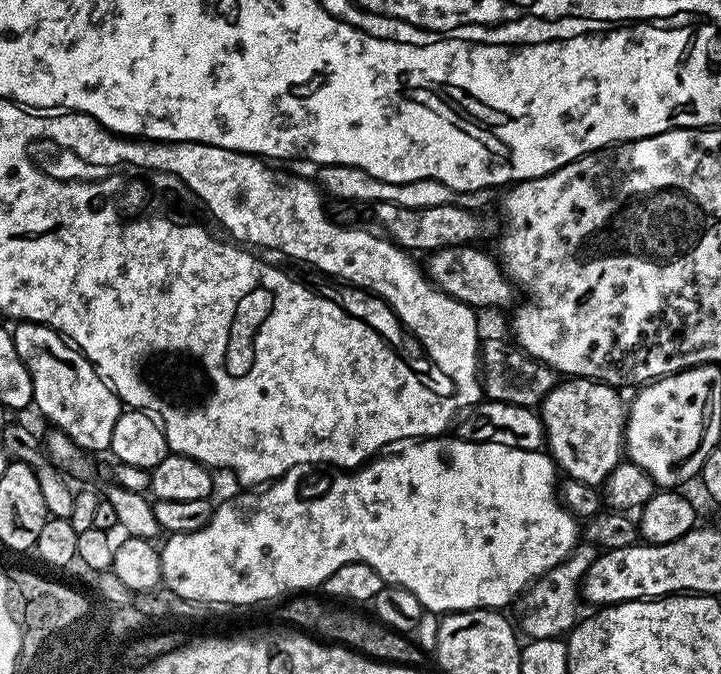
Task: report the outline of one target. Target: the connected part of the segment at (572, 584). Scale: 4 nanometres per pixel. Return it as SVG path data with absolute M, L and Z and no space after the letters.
M581 543L571 556L566 557L558 566L539 576L533 584L524 589L518 600L518 605L520 604L518 628L523 635L525 632L526 637L538 640L560 638L571 633L578 623L576 611L579 610L580 604L582 605L584 575L596 561L597 555L597 549L593 545Z

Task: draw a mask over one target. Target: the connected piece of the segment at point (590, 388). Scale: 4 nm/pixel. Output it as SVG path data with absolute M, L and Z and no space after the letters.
M583 378L561 379L546 394L538 408L540 421L544 423L546 448L567 479L600 486L622 463L626 400L620 396L623 395L611 384Z

